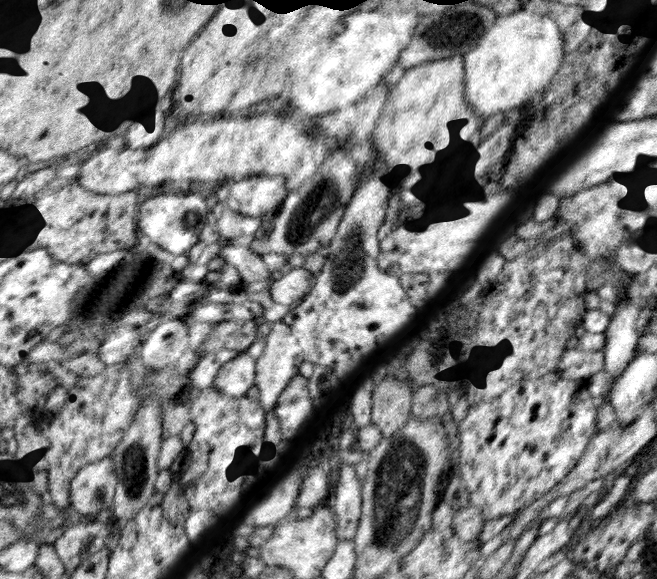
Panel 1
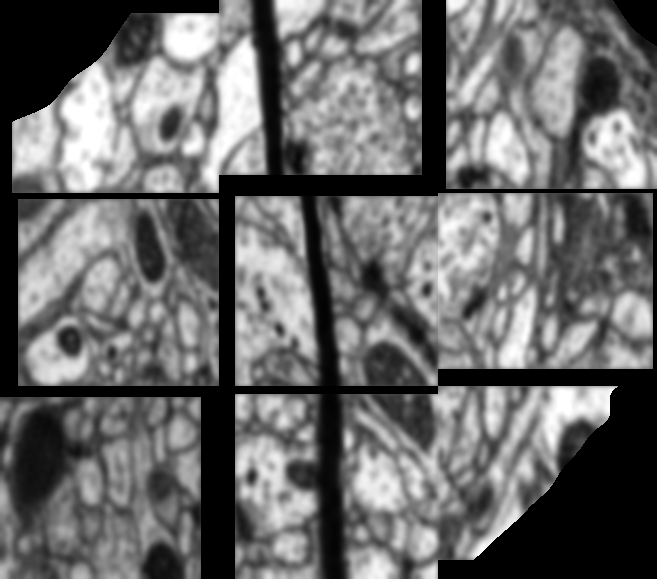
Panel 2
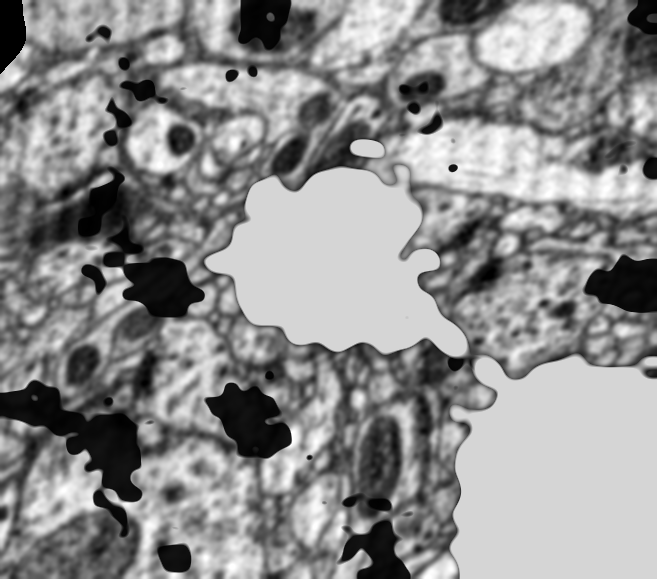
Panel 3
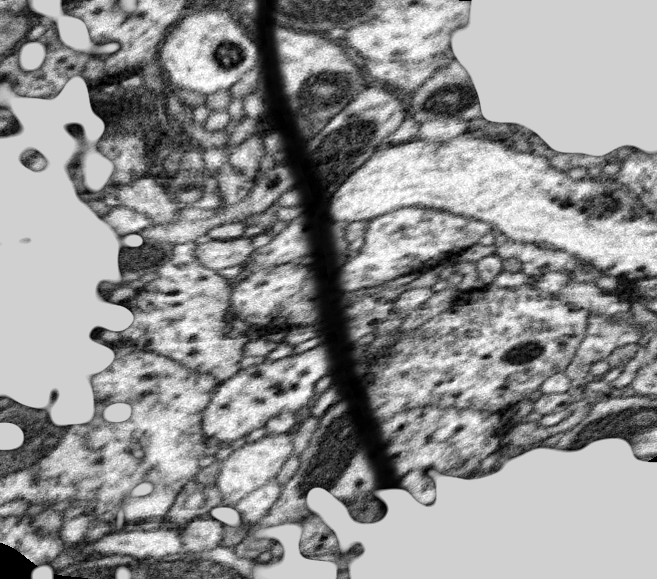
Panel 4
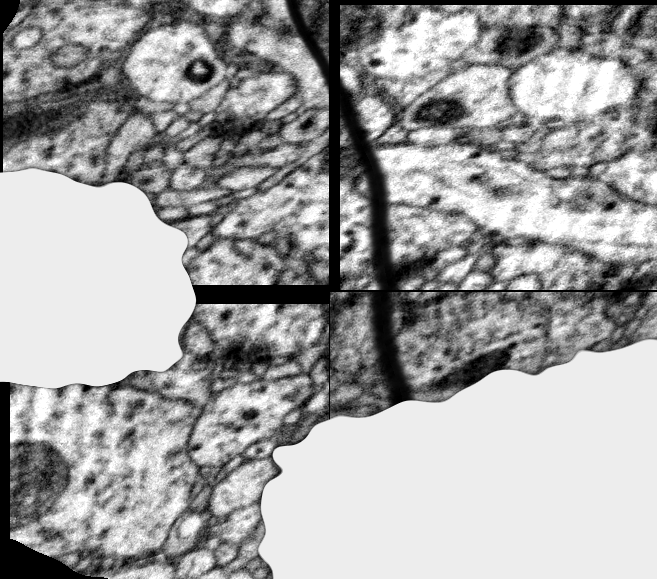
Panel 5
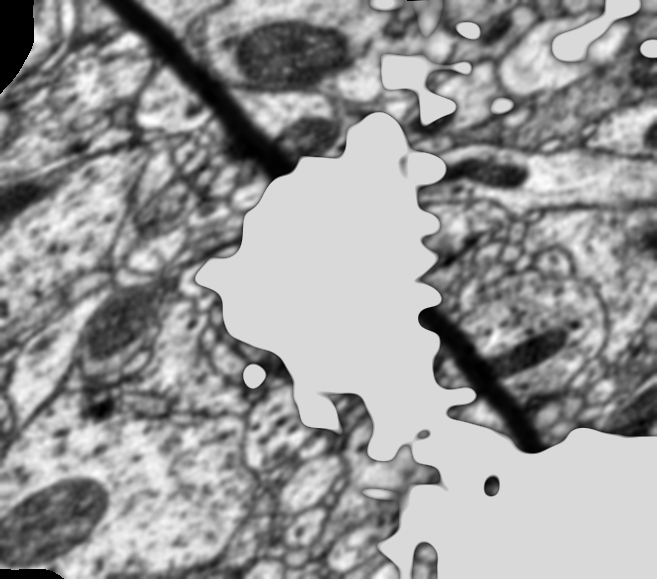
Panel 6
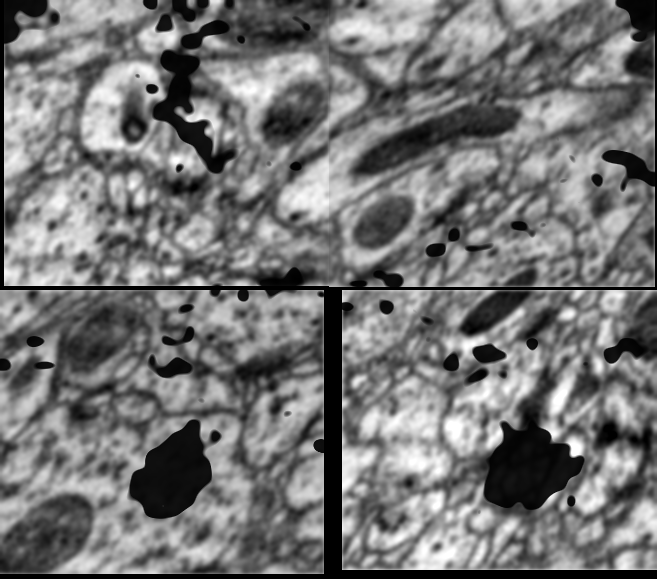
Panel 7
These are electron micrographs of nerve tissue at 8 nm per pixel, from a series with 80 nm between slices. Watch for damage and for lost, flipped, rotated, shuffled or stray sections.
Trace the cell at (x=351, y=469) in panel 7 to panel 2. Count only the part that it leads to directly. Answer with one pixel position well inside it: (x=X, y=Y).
(x=380, y=490)

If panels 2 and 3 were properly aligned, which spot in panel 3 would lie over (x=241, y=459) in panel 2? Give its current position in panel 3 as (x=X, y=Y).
(x=190, y=341)

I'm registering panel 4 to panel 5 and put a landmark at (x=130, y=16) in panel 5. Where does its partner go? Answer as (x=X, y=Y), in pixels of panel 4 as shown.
(x=165, y=2)

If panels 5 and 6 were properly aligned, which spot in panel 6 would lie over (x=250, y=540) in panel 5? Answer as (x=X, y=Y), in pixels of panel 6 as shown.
(x=312, y=541)

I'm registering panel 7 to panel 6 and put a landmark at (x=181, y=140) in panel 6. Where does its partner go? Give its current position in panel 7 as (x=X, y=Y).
(x=128, y=168)

